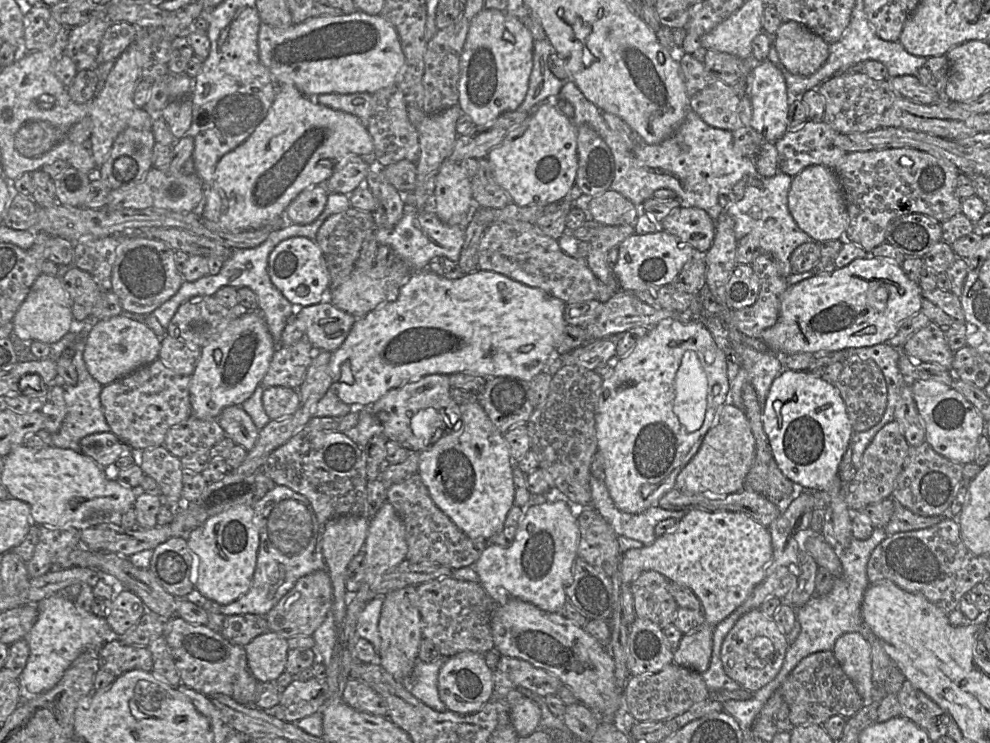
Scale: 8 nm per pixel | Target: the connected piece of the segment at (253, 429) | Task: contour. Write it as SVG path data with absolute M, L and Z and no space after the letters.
M240 405L224 408L217 421L225 437L229 437L236 445L242 446L248 452L255 446L259 430Z

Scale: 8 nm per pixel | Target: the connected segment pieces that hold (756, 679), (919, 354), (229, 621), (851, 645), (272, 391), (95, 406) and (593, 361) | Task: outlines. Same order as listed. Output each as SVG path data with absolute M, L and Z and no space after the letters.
M759 609L751 610L738 619L723 640L720 658L724 672L742 688L755 693L778 675L788 646L786 635L772 618Z
M935 322L912 335L903 345L902 350L915 361L935 363L951 369L954 352L945 338L945 330Z
M241 614L225 616L220 634L228 642L245 647L256 636L267 631L265 616Z
M846 633L836 640L832 653L856 687L863 699L863 706L872 703L874 682L871 652L864 637L860 633Z
M286 387L265 388L262 403L270 420L281 420L297 411L300 404L300 394L298 390Z
M73 326L73 328L64 337L50 345L51 354L49 357L53 360L57 360L63 355L64 351L68 347L74 346L73 358L71 360L78 374L77 383L74 386L63 385L67 413L60 429L56 433L51 434L51 442L53 446L74 451L79 451L80 441L85 436L111 431L110 426L105 419L100 401L100 393L103 386L90 375L86 368L83 359L85 339L81 338L81 335L82 332L75 331Z
M617 336L586 342L584 345L566 353L561 358L564 365L574 365L587 370L595 370L598 366L616 356Z

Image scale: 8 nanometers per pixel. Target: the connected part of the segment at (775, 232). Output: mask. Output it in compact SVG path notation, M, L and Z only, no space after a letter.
M548 39L535 40L533 47L533 67L529 77L527 92L516 111L532 112L536 106L555 97L568 100L574 108L573 123L578 127L583 124L593 128L605 141L611 150L614 160L614 178L609 190L616 191L630 200L638 210L643 202L652 197L658 189L670 189L677 194L677 198L684 206L705 210L716 221L721 213L726 212L734 222L734 233L739 241L747 234L755 235L763 253L769 254L777 263L780 274L788 277L793 274L790 265L792 252L800 245L815 242L807 233L801 230L788 209L788 193L793 177L783 172L777 172L772 177L760 175L753 158L743 156L733 147L732 132L715 128L705 123L694 111L688 110L686 116L676 131L659 144L650 145L642 141L628 147L622 137L612 131L602 117L602 111L589 101L572 80L562 81L557 78L548 67L548 58L553 51Z

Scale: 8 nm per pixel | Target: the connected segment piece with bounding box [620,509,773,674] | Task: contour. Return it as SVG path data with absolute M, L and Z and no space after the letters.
M692 509L679 520L672 532L656 538L650 545L629 549L622 554L620 573L622 582L630 585L642 572L653 570L668 581L688 587L696 595L702 604L704 623L698 632L682 636L678 648L674 651L673 663L702 674L710 665L715 627L745 602L763 579L772 558L772 539L768 528L748 515L741 512Z

